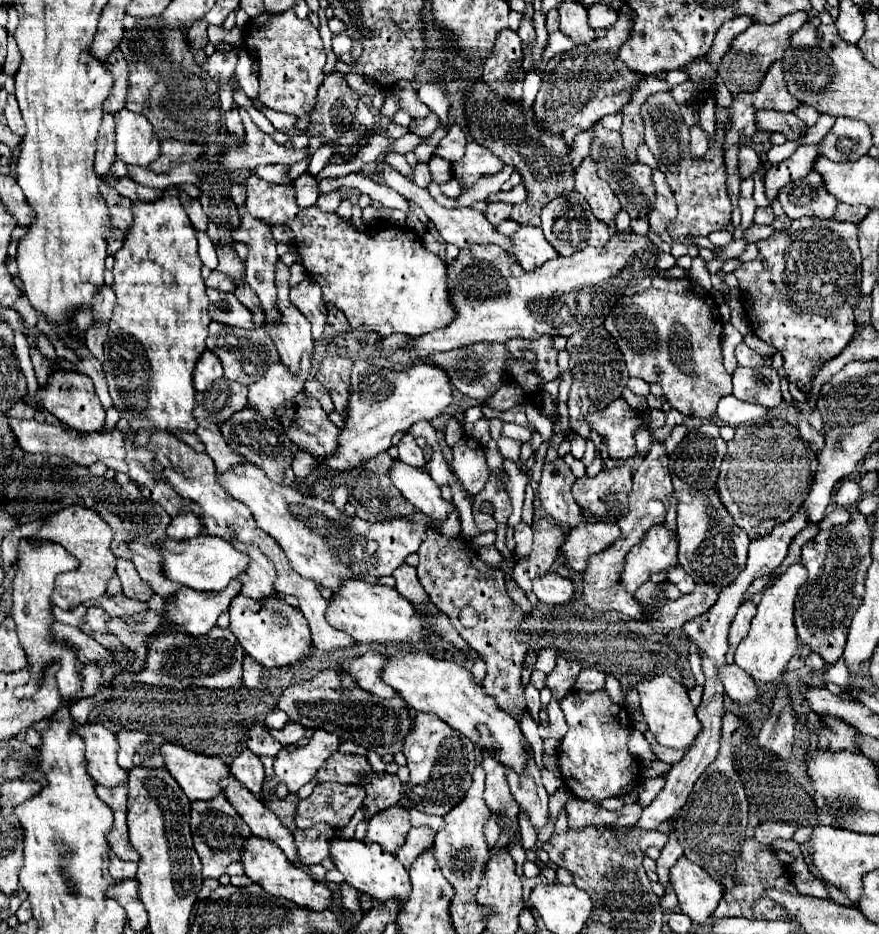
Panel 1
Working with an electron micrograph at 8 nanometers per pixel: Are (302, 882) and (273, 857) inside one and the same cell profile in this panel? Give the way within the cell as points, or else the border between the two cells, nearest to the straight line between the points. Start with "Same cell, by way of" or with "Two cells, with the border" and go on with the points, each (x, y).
Same cell, by way of (290, 888), (280, 865)

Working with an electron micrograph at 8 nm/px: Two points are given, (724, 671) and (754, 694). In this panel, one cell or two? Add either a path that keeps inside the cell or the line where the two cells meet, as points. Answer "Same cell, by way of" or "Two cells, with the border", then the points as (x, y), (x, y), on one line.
Same cell, by way of (738, 685)

